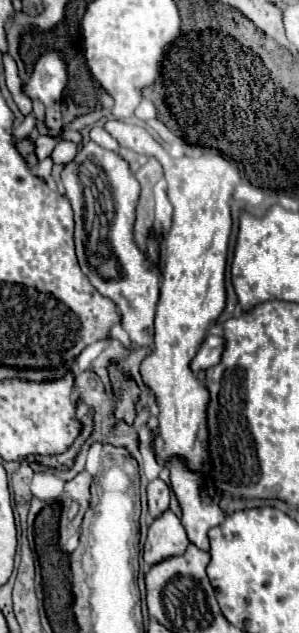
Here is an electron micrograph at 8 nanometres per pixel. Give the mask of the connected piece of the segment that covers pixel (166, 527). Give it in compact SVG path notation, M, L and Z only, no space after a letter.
M167 510L149 526L147 542L143 548L143 560L147 566L155 566L171 556L181 556L187 546L189 542L181 520L171 510Z

